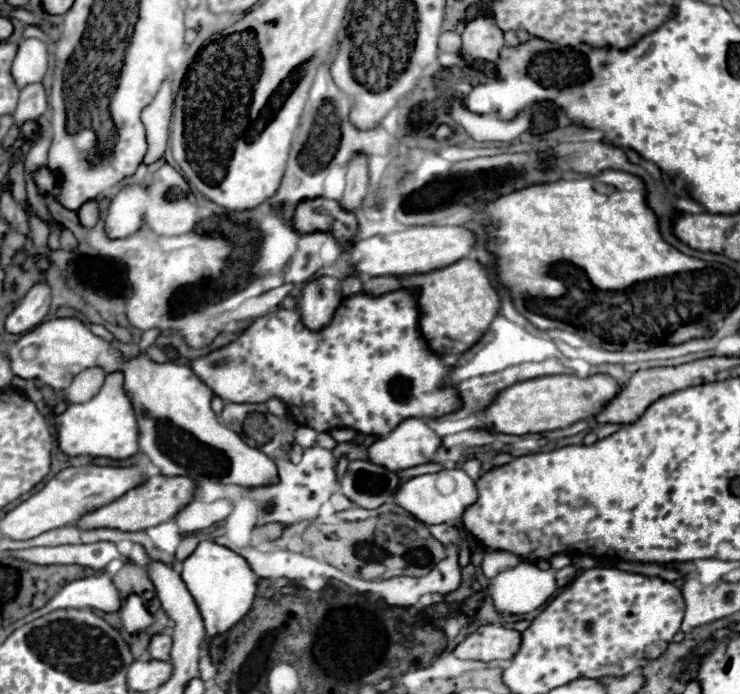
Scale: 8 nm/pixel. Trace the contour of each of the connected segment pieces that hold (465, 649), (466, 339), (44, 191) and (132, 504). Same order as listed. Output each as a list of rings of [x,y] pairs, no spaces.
[[[496,624],[480,626],[462,644],[456,646],[454,654],[458,658],[494,662],[510,660],[520,650],[520,632],[514,628],[504,628]]]
[[[464,258],[448,268],[434,270],[420,276],[378,276],[364,282],[366,294],[386,294],[396,288],[418,288],[420,290],[420,328],[430,348],[440,356],[460,356],[470,350],[488,330],[490,322],[500,312],[500,296],[490,284],[484,264],[478,260]]]
[[[42,166],[34,172],[34,182],[36,182],[40,196],[50,196],[52,184],[56,184],[56,176],[52,176],[52,172],[48,172],[48,166]]]
[[[150,476],[146,478],[146,482],[138,488],[132,488],[130,492],[126,492],[122,498],[114,500],[108,506],[98,508],[96,512],[90,512],[86,516],[82,516],[76,526],[78,528],[118,528],[118,530],[146,530],[152,526],[158,526],[162,522],[168,522],[176,516],[176,512],[180,512],[180,508],[184,508],[186,504],[190,504],[192,496],[196,492],[196,484],[192,478],[186,476]]]

